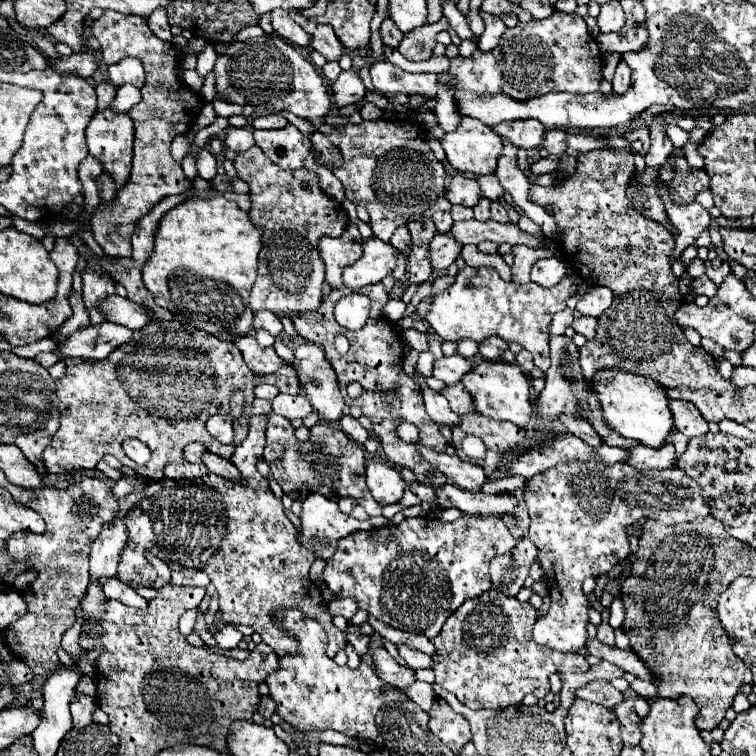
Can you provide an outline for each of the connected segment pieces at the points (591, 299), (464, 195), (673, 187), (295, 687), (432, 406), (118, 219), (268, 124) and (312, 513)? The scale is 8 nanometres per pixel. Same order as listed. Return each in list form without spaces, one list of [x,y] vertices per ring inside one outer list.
[[[594,286],[590,288],[590,292],[586,292],[580,300],[578,300],[578,306],[576,310],[582,314],[582,316],[594,316],[594,318],[600,318],[612,304],[612,290],[608,290],[606,286]]]
[[[454,174],[450,184],[446,186],[446,198],[452,204],[464,204],[464,206],[474,208],[482,196],[484,194],[482,194],[478,182],[476,180],[468,180],[462,174]]]
[[[674,148],[672,156],[676,158],[674,162],[670,162],[670,166],[674,170],[674,178],[670,182],[666,182],[672,202],[678,206],[692,204],[698,192],[708,190],[708,176],[706,176],[704,168],[690,168],[688,166],[682,148]]]
[[[276,608],[272,618],[286,636],[292,636],[298,642],[298,652],[292,656],[282,656],[282,668],[266,678],[270,696],[278,704],[278,716],[302,732],[330,728],[354,740],[372,740],[372,744],[380,746],[382,738],[374,722],[378,710],[390,702],[404,702],[408,696],[376,678],[370,656],[366,656],[356,670],[350,670],[348,666],[336,666],[336,662],[326,656],[328,638],[324,628],[304,612]]]
[[[416,372],[416,378],[418,378],[418,384],[424,392],[424,402],[426,402],[426,412],[430,414],[430,418],[440,424],[440,426],[448,426],[448,428],[454,428],[454,426],[460,426],[460,420],[452,410],[450,410],[450,404],[444,396],[440,396],[438,392],[430,390],[426,386],[426,378],[422,374]]]
[[[104,10],[104,14],[90,24],[90,32],[102,44],[102,62],[107,65],[120,62],[126,56],[138,58],[146,70],[146,86],[142,90],[142,100],[128,112],[134,122],[134,160],[130,182],[116,194],[110,204],[98,206],[90,224],[96,242],[102,246],[106,256],[130,256],[130,234],[136,220],[140,220],[160,198],[168,194],[180,194],[192,188],[192,180],[186,178],[182,166],[172,158],[170,144],[178,134],[190,130],[196,120],[204,100],[200,94],[192,92],[176,70],[182,66],[184,54],[172,44],[164,42],[148,26],[146,16],[122,14],[116,10]]]
[[[278,112],[258,116],[252,120],[252,128],[262,128],[262,130],[278,130],[278,128],[284,128],[286,124],[288,124],[288,120]]]
[[[308,494],[304,500],[302,500],[302,512],[300,512],[300,544],[308,550],[314,552],[316,558],[322,558],[322,560],[330,560],[336,552],[336,542],[352,532],[360,532],[360,530],[371,530],[372,528],[378,528],[389,524],[389,520],[383,516],[371,517],[368,520],[360,521],[352,516],[346,516],[338,510],[338,504],[334,500],[328,500],[324,498],[322,494]]]

